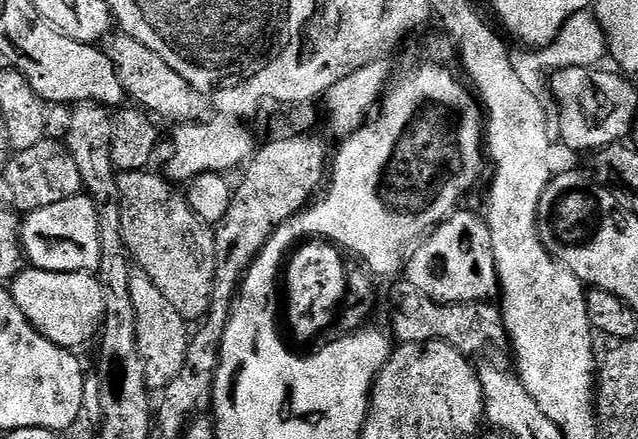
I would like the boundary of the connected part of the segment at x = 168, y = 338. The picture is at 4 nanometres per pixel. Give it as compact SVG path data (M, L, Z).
M132 275L129 298L132 299L137 318L137 350L141 350L141 362L145 362L148 389L164 390L181 374L181 368L185 366L189 341L188 321L184 320L181 314L177 314L177 310L173 310L169 298L165 298L165 294L161 294L161 290L153 286L148 276Z

